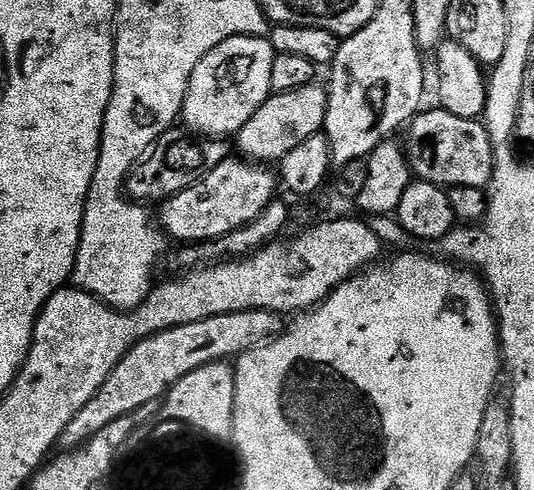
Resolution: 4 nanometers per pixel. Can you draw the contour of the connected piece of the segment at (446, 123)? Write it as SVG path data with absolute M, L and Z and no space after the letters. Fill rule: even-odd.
M442 108L434 109L424 109L416 114L406 131L411 141L409 161L412 175L418 181L432 182L444 188L468 186L483 190L490 186L495 171L495 145L486 125L473 118L453 116L453 112Z

